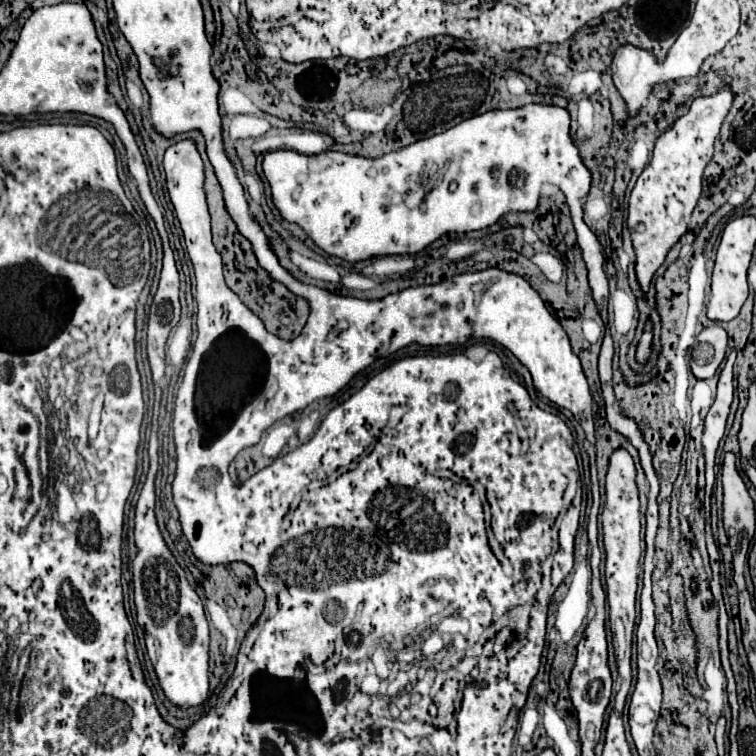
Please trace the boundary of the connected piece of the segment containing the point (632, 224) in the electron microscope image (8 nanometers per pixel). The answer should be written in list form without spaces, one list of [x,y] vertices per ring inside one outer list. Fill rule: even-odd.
[[[721,88],[715,96],[709,98],[695,98],[691,102],[689,114],[679,118],[671,130],[657,138],[653,158],[649,166],[641,172],[631,192],[627,224],[633,238],[633,248],[637,252],[637,280],[643,290],[649,288],[649,282],[655,270],[665,260],[669,248],[687,230],[691,212],[701,196],[703,170],[713,158],[713,144],[719,136],[731,102],[733,94],[729,92],[729,88]]]

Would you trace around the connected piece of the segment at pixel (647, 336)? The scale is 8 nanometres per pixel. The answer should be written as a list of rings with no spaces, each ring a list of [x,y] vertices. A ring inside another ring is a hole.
[[[647,326],[647,330],[643,332],[643,338],[637,346],[637,360],[639,362],[645,362],[649,358],[649,344],[651,344],[651,328]]]

